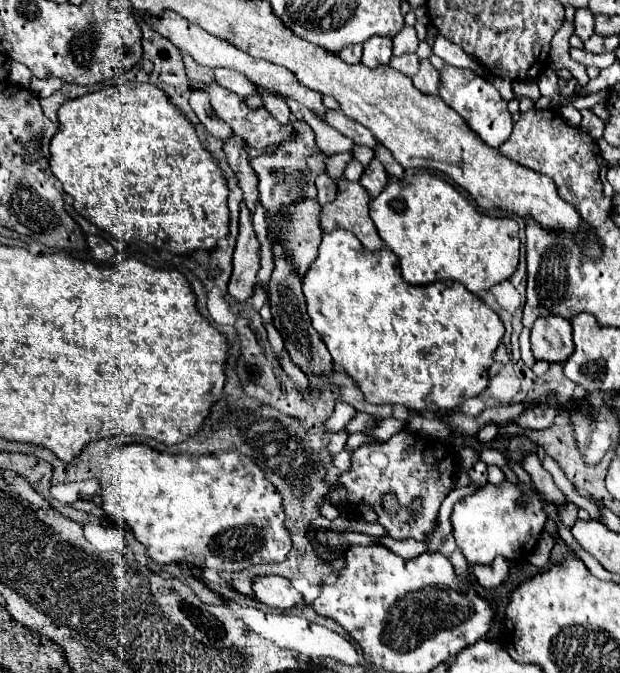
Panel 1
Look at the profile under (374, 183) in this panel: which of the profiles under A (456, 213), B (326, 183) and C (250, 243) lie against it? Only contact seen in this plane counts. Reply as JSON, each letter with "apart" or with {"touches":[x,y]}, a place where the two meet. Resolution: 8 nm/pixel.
{"A":{"touches":[383,190]},"B":"apart","C":"apart"}

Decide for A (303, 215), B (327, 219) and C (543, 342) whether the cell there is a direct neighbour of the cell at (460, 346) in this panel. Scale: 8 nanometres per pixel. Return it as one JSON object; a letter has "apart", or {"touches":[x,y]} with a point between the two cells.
{"A":{"touches":[316,255]},"B":{"touches":[356,238]},"C":"apart"}

